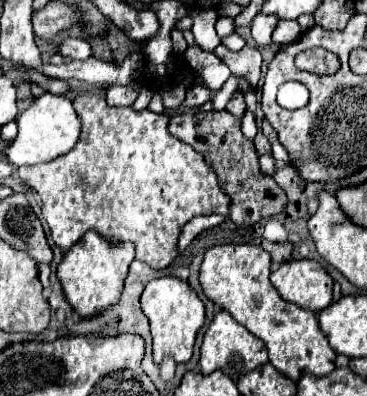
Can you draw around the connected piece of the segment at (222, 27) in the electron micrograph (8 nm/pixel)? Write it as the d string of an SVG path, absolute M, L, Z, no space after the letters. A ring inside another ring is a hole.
M219 16L217 24L215 24L215 30L217 30L217 34L219 34L221 38L233 34L233 32L235 32L235 28L233 28L233 20L231 20L231 18L223 18L223 16Z

